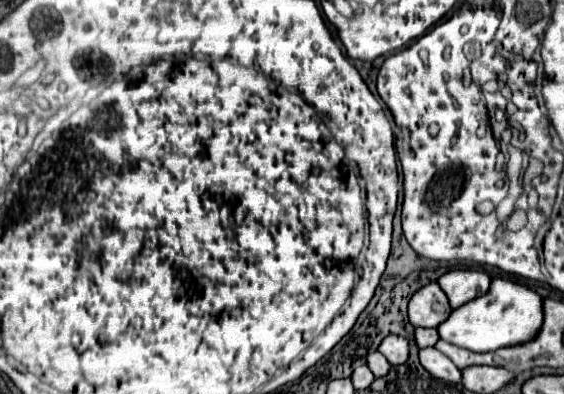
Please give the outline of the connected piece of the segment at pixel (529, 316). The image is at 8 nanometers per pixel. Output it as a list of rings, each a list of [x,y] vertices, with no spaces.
[[[493,278],[487,294],[471,300],[469,304],[451,312],[449,320],[441,324],[439,336],[445,342],[467,348],[471,352],[493,352],[499,348],[521,346],[531,342],[543,324],[543,300],[539,294],[529,290],[523,284]]]

